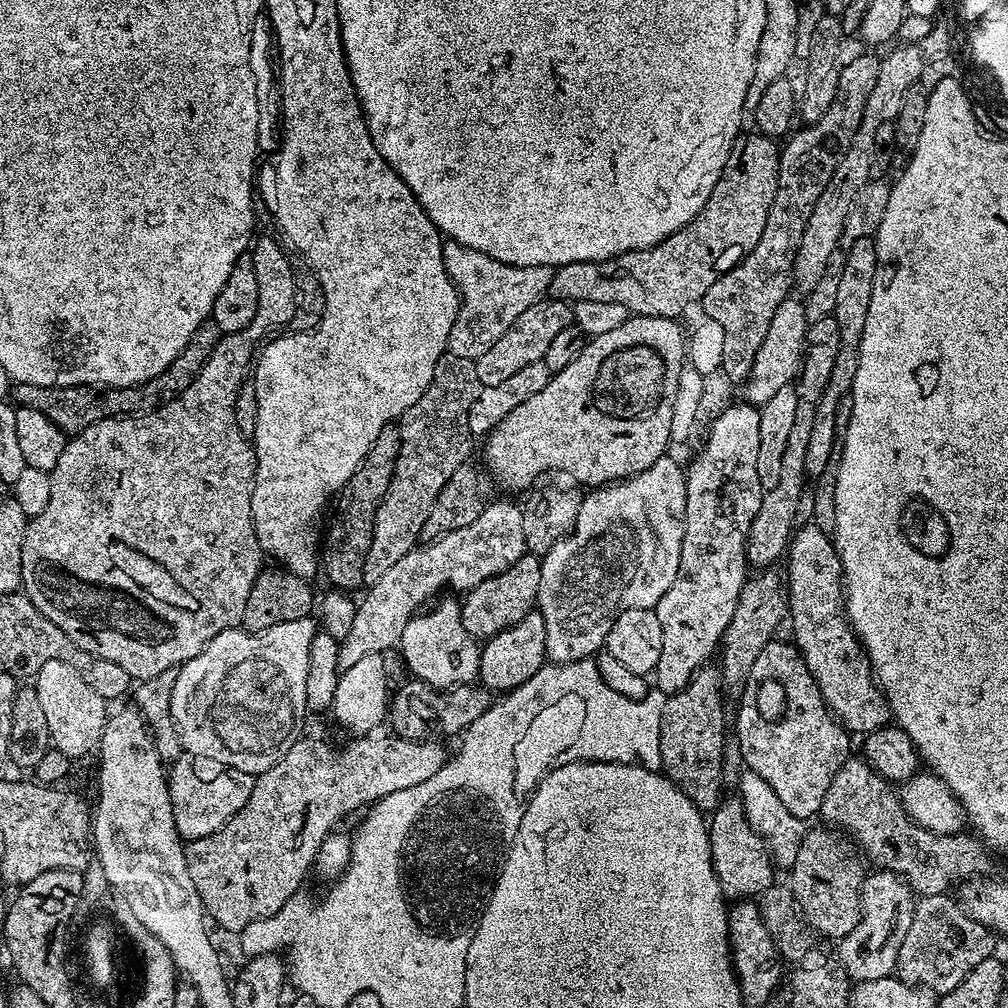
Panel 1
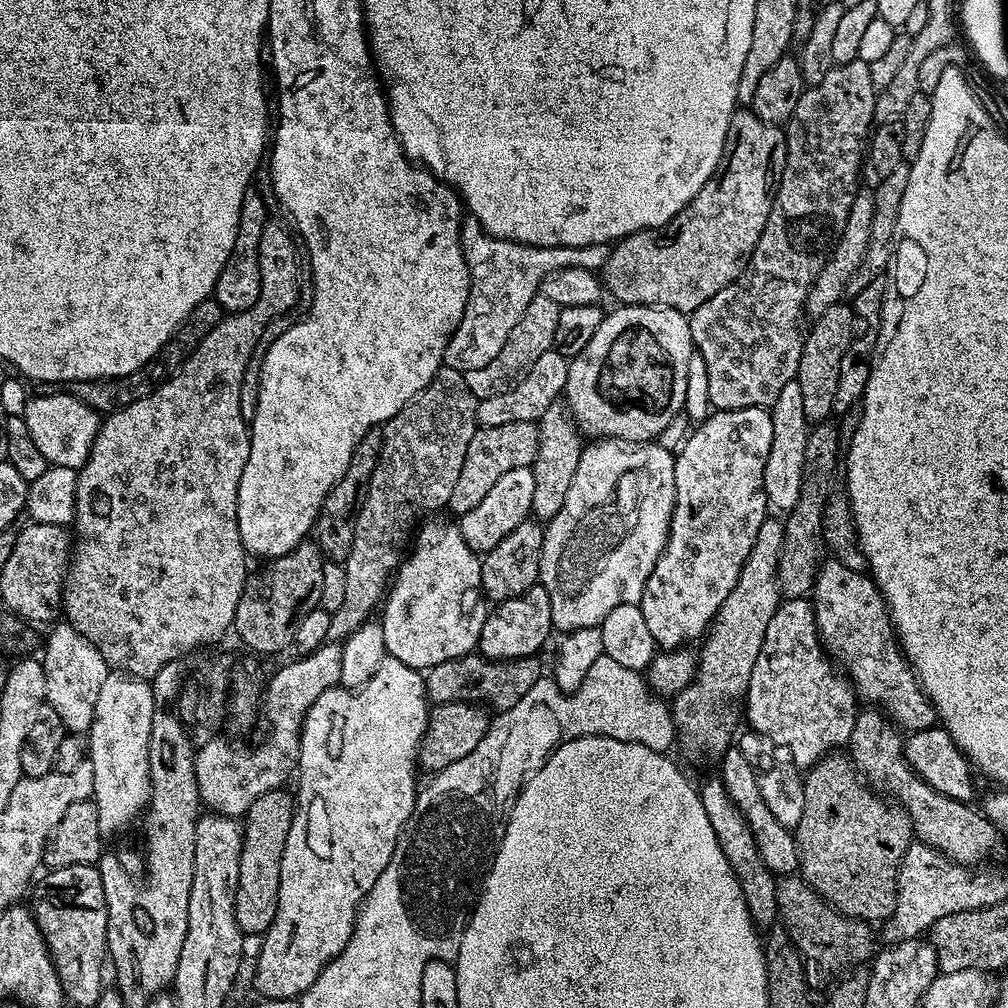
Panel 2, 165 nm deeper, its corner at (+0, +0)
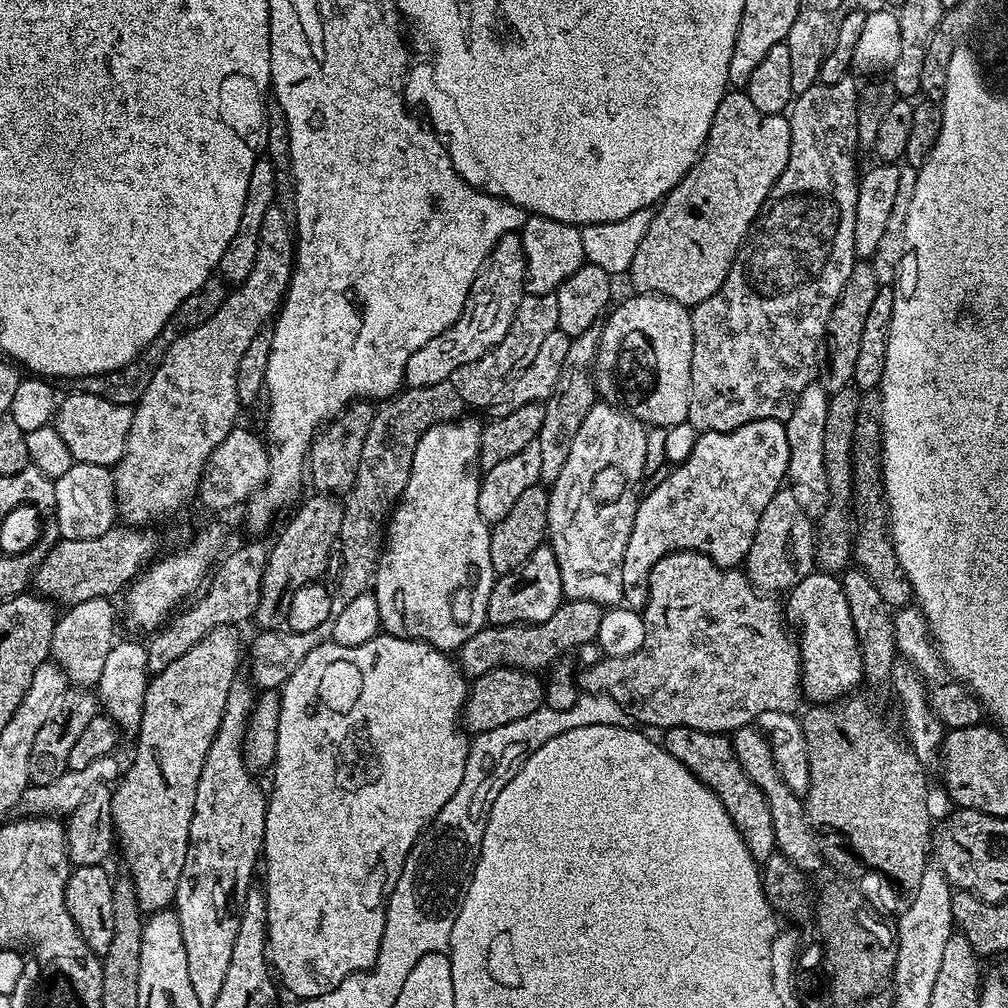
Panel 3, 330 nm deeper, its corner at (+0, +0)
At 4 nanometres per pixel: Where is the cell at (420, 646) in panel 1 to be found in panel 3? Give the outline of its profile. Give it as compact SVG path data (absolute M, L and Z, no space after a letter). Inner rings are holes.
M465 414L459 420L442 420L420 435L418 446L412 452L410 478L386 521L384 546L380 549L374 581L380 626L387 635L421 640L449 654L485 627L490 590L498 579L494 562L490 562L492 530L482 514L478 514L481 478L478 461L484 424L471 415Z

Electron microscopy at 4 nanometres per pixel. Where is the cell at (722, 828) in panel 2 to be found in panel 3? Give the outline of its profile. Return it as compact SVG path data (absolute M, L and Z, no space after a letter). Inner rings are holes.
M686 726L669 728L663 733L663 736L662 743L668 753L674 758L678 758L678 762L682 762L686 766L686 770L690 770L690 774L694 774L694 778L698 778L705 784L718 798L718 802L722 802L722 806L726 806L726 814L730 814L738 834L742 834L742 842L746 842L746 850L750 850L752 857L757 862L763 862L769 860L771 856L777 855L778 849L774 838L774 817L770 814L766 794L762 794L762 790L758 790L758 786L754 786L754 782L750 782L750 778L746 778L746 770L742 770L742 766L738 766L738 758L734 754L731 739L718 732L703 732Z

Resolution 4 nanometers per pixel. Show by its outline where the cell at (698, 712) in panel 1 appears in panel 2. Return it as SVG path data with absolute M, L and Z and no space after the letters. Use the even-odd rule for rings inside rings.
M766 518L762 526L758 526L758 538L754 538L754 546L750 546L750 554L738 574L738 582L734 590L730 590L726 602L722 602L716 619L699 645L701 648L692 683L670 700L675 743L681 744L690 755L701 756L704 760L719 761L733 747L738 732L736 703L739 700L741 703L748 695L750 674L754 670L754 662L758 662L758 650L762 650L762 642L766 638L766 626L770 626L770 618L774 618L782 603L778 586L778 560L782 558L784 520L772 519Z

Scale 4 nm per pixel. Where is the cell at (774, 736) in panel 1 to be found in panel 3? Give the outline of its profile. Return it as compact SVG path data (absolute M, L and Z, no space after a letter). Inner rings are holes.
M814 570L802 582L798 582L786 594L786 616L800 627L798 643L800 646L800 686L805 701L812 704L830 704L855 693L864 680L864 659L858 642L858 634L854 634L854 618L850 618L850 602L846 602L846 594L840 585L841 577L830 572Z

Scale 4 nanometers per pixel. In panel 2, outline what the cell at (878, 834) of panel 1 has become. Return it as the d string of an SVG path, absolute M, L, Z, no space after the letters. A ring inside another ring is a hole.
M868 706L857 711L854 730L850 734L846 748L856 771L866 777L867 783L903 808L910 818L912 831L919 843L936 848L955 864L983 865L987 861L984 859L995 850L996 843L1002 839L1000 829L995 828L984 817L983 811L976 809L975 812L971 808L971 803L955 800L946 794L938 794L938 790L929 786L913 770L910 762L906 762L904 742L905 737L901 729L893 724L883 711Z

